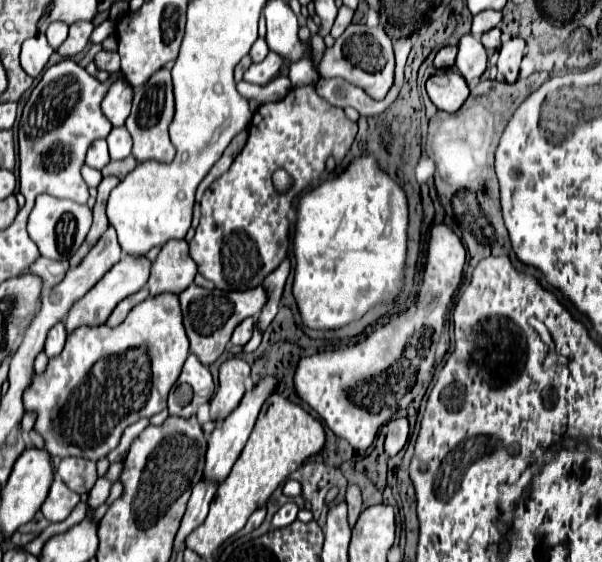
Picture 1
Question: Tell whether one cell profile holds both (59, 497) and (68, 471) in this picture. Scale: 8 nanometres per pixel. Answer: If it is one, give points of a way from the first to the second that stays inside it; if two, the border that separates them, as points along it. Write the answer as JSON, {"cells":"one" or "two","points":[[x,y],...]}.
{"cells":"two","points":[[56,476],[59,476],[60,480],[63,480],[64,484],[67,485],[69,489],[72,489],[75,493],[78,493],[80,496]]}

